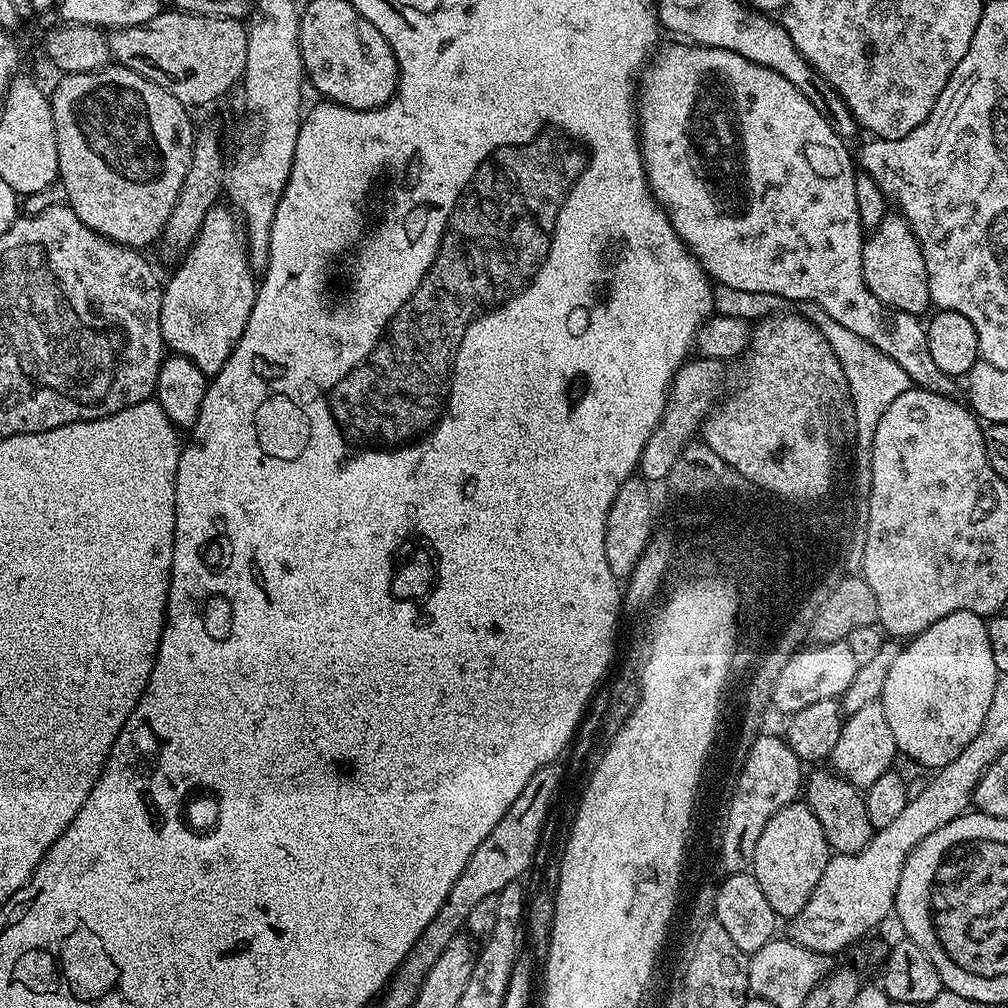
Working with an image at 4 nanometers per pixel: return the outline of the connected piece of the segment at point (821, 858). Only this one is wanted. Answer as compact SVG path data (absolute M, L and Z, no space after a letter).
M797 802L779 808L774 818L766 822L766 830L762 830L762 838L758 838L758 850L754 850L750 871L758 886L762 886L762 894L766 894L766 902L770 902L770 910L774 910L777 917L797 916L802 906L810 902L810 894L814 894L814 886L818 886L822 870L826 870L829 855L822 822L814 818L807 803Z

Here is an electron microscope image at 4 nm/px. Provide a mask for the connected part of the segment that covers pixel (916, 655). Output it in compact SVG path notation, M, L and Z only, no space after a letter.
M973 612L946 614L946 618L934 622L934 626L911 637L901 647L878 701L886 710L886 722L890 722L890 734L894 734L897 749L929 770L953 762L981 730L997 677L994 658L990 654L988 625L983 616Z

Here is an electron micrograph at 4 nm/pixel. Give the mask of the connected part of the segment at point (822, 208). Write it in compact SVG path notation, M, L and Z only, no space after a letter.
M691 42L676 43L680 44L668 44L664 49L661 47L651 57L652 84L646 85L641 92L640 89L638 92L638 135L640 154L644 157L644 173L648 176L648 186L656 198L656 203L664 209L669 222L680 235L680 241L699 260L705 272L717 285L734 290L774 294L784 302L788 300L814 302L822 306L822 310L826 310L826 314L830 314L834 322L842 322L846 330L854 330L858 338L870 342L878 350L882 350L882 354L894 358L894 362L898 362L898 366L906 370L906 374L912 379L915 387L925 388L943 396L955 397L957 381L947 376L942 370L938 370L938 366L934 366L934 358L930 358L928 329L925 321L919 315L884 307L883 302L866 286L862 270L862 250L866 239L866 229L860 225L858 218L858 202L854 198L854 182L856 181L854 156L853 153L852 156L848 153L848 148L844 145L847 143L834 131L830 122L826 122L826 118L822 118L822 114L814 110L810 98L806 98L806 94L802 94L802 90L798 90L794 82L782 78L782 74L761 64L750 62L742 58L742 54L734 54L725 48L706 48Z

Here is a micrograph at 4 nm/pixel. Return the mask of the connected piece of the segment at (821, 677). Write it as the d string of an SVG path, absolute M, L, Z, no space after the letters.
M848 643L821 644L811 647L801 647L791 658L785 660L780 673L777 674L776 685L772 691L773 709L795 714L798 710L806 710L806 706L814 706L814 702L843 697L850 682L854 682L854 674L861 665L854 658Z

